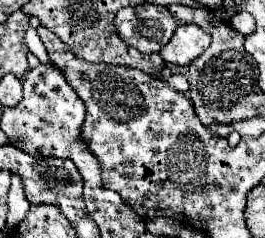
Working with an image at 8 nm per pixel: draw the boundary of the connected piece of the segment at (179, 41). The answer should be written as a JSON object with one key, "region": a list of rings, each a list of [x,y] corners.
{"region":[[[182,24],[176,28],[172,40],[160,50],[160,56],[176,66],[188,66],[210,46],[210,34],[194,24]]]}

